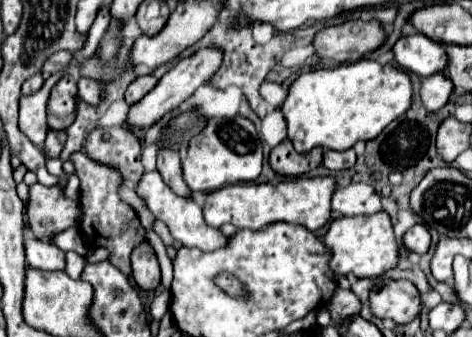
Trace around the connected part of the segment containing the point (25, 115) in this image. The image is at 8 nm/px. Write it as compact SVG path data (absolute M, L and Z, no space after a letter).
M63 71L53 73L49 79L45 79L43 87L27 97L21 97L21 107L19 107L19 129L29 137L33 145L43 145L45 137L49 133L45 111L47 111L47 101L49 101L49 91L51 87L63 77Z

